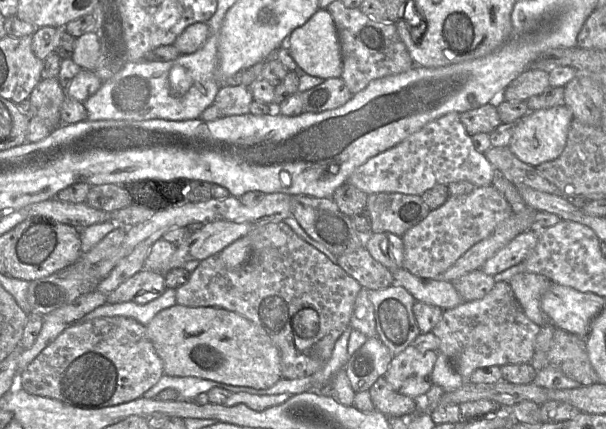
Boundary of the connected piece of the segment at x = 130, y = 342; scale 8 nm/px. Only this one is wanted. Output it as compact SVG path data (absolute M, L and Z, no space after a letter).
M112 316L69 325L20 373L20 384L29 394L53 398L82 409L100 409L142 397L163 375L163 362L146 326L130 317Z

